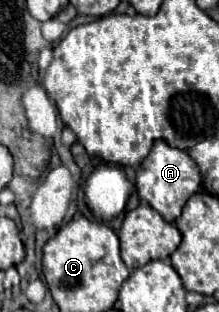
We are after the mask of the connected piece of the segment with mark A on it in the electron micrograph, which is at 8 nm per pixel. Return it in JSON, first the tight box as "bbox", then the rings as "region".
{"bbox":[136,140,202,222],"region":[[[156,140],[150,154],[136,168],[136,190],[140,200],[156,208],[156,212],[160,212],[160,216],[164,216],[164,220],[168,222],[174,222],[180,216],[182,206],[192,194],[200,190],[200,186],[202,186],[202,178],[196,162],[188,156],[186,150],[170,148],[164,140]]]}

